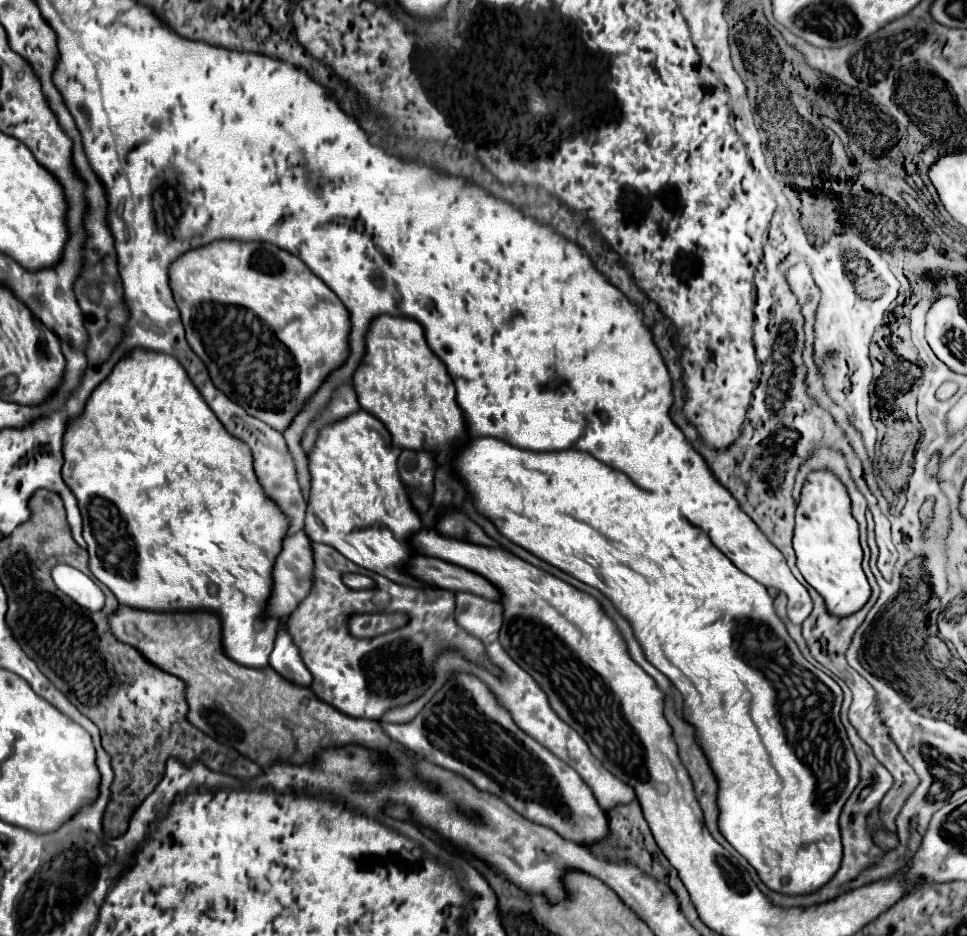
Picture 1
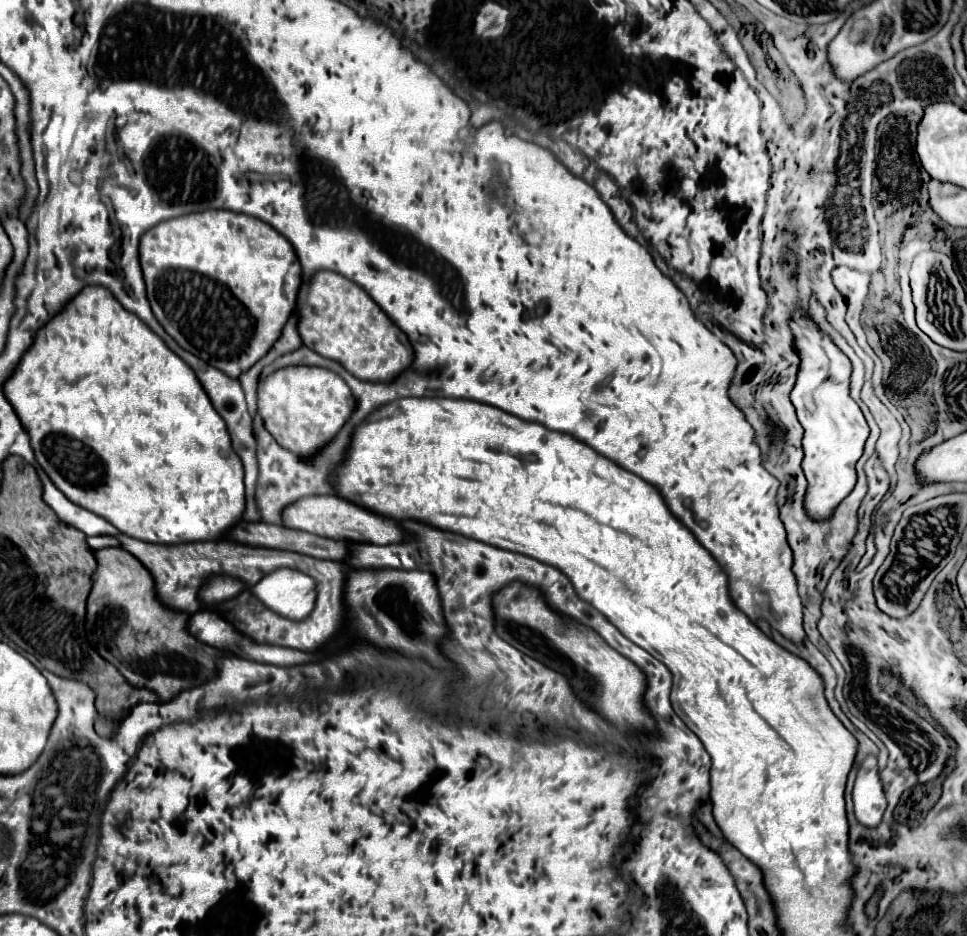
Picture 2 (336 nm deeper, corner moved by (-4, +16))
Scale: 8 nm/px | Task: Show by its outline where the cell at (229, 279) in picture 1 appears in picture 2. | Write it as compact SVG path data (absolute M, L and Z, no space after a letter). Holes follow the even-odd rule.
M205 210L153 226L141 236L141 268L151 308L161 326L181 344L213 368L239 378L259 362L279 340L283 326L297 306L301 288L301 264L289 240L259 218L231 210Z

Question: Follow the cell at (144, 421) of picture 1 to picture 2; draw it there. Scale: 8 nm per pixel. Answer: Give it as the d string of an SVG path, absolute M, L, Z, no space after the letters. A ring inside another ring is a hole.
M101 286L83 288L79 296L65 306L65 310L61 310L53 320L49 320L45 328L37 332L35 346L29 348L29 352L25 352L25 356L21 358L21 364L17 366L17 372L9 378L9 382L5 382L5 396L31 436L37 462L49 474L55 486L73 504L105 518L121 534L133 536L143 542L153 542L153 544L191 544L191 542L207 542L207 540L215 542L215 540L223 540L231 532L231 528L235 528L235 524L243 520L245 486L243 486L241 460L233 452L225 422L221 420L221 416L217 416L217 410L213 408L195 372L173 350L169 350L167 344L155 332L151 332L145 322L141 322L131 312L125 312L125 308L119 306L117 300L113 300L113 294L107 288L101 288Z

